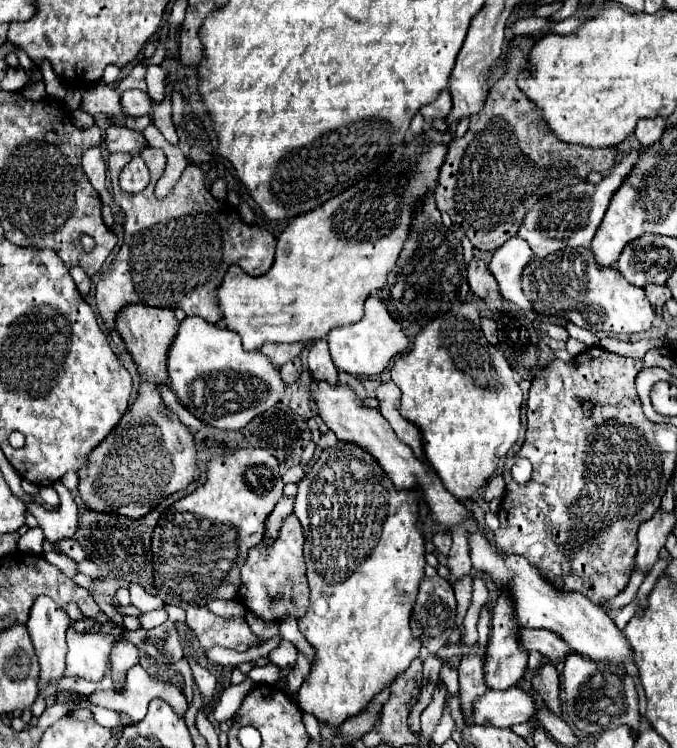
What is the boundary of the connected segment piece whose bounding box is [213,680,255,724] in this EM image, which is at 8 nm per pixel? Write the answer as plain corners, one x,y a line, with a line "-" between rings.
245,680
245,682
241,682
241,684
237,684
237,686
229,686
229,688
221,694
221,698
215,702
215,708
213,708
213,718
217,720
217,724
233,718
233,714
239,710
243,698
247,696
247,692
249,692
253,686
255,686
253,680

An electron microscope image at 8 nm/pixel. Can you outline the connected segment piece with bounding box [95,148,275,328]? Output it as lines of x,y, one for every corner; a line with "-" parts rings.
145,148
141,158
147,162
151,182
143,192
127,194
119,188
119,174
131,160
131,154
109,156
111,192
125,214
125,236
115,260
107,266
97,284
95,298
99,314
107,328
115,326
115,316
125,304
147,304
173,310
183,308
187,316
201,316
207,322
219,322
221,310
213,292
221,284
227,268
237,264
251,276
265,274
273,264
275,238
259,224
245,224
229,202
217,200
211,194
205,172
197,164
185,168
179,184
167,198
155,198
153,188
163,174
165,154
163,150

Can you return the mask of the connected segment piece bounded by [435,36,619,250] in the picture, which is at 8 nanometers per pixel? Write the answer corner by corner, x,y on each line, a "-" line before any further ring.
515,36
509,40
503,76
489,90
485,108
469,118
465,136
449,144
439,172
435,188
437,208
449,212
451,220
467,232
469,240
479,250
495,250
515,236
525,212
537,204
541,196
549,196
549,192
557,192
557,188
585,182
589,172
609,172
619,152
619,148
565,144
549,132
537,104
517,88
517,76
531,66
529,52
535,42
535,36

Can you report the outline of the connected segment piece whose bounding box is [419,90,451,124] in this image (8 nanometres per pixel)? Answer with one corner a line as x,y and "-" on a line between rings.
443,90
435,102
421,106
419,114
425,118
427,124
431,124
433,120
445,118
449,114
449,110
451,110
451,94
447,90

